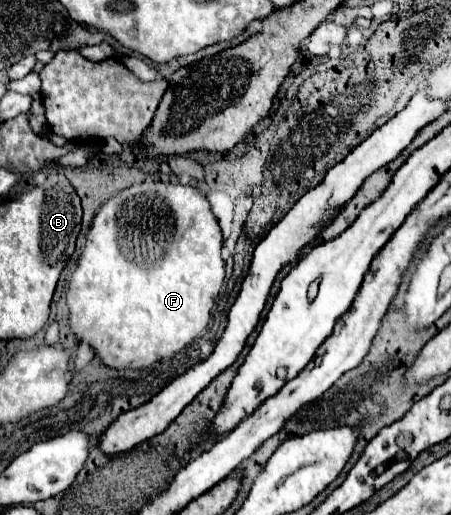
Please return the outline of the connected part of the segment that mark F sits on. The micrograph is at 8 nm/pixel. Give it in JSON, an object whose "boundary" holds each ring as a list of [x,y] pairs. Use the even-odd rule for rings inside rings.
{"boundary":[[[148,179],[142,185],[132,185],[120,193],[116,193],[112,199],[108,199],[100,207],[100,211],[94,219],[94,225],[88,233],[88,241],[86,241],[86,247],[82,251],[80,263],[78,263],[76,271],[72,273],[72,279],[68,285],[68,295],[66,295],[66,305],[70,309],[70,331],[74,333],[74,337],[80,343],[88,343],[90,347],[94,343],[92,349],[98,355],[98,359],[102,361],[102,365],[112,367],[112,369],[146,369],[164,357],[172,357],[174,353],[184,349],[192,339],[196,339],[208,327],[210,309],[214,307],[214,303],[220,295],[222,283],[224,283],[224,261],[222,261],[220,249],[222,249],[220,225],[218,225],[216,217],[212,215],[212,209],[210,209],[206,195],[200,193],[196,187]]]}

